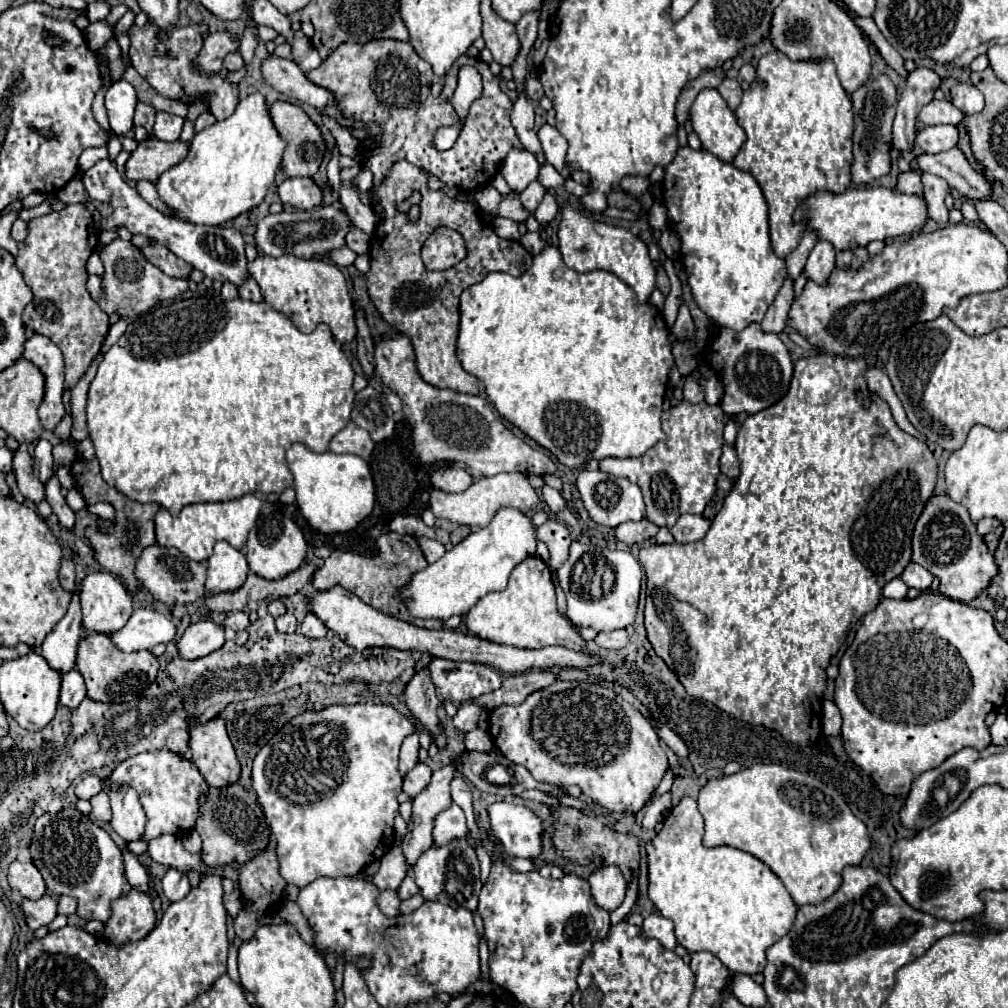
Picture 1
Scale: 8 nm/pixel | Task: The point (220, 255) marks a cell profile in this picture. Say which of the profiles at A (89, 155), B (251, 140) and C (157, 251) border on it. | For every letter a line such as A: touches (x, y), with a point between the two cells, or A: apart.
A: touches (95, 163)
B: touches (194, 222)
C: touches (173, 253)

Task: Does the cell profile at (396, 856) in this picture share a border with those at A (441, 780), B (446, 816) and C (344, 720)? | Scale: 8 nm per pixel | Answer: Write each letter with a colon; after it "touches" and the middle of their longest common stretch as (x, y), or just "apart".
A: touches (405, 856)
B: apart
C: touches (386, 852)

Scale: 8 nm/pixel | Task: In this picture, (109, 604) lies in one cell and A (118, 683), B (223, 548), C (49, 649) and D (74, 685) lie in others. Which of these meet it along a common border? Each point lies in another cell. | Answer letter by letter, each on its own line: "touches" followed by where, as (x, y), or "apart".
A: touches (95, 631)
B: apart
C: touches (80, 610)
D: apart

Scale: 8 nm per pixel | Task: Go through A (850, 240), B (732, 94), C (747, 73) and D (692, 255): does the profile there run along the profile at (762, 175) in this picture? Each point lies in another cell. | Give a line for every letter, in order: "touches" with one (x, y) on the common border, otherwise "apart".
A: touches (809, 196)
B: touches (740, 100)
C: touches (751, 81)
D: touches (767, 207)

